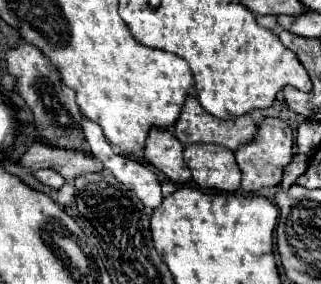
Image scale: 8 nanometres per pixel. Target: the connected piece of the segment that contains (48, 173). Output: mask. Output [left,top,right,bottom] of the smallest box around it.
[35,170,65,190]

